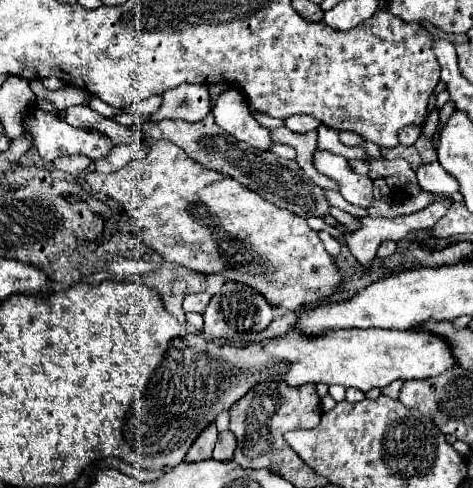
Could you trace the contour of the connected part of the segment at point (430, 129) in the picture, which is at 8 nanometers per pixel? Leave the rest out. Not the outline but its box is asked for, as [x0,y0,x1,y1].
[422,108,440,138]

